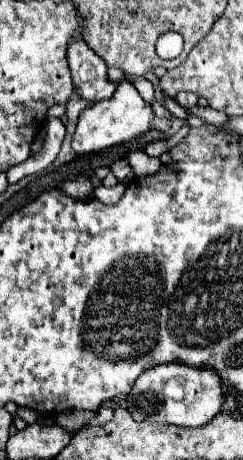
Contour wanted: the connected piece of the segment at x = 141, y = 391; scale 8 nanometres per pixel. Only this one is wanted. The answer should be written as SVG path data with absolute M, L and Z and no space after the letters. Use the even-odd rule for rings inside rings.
M162 363L146 369L126 397L126 407L136 421L172 423L182 427L200 427L220 413L224 403L222 379L214 367L192 367L184 363Z

